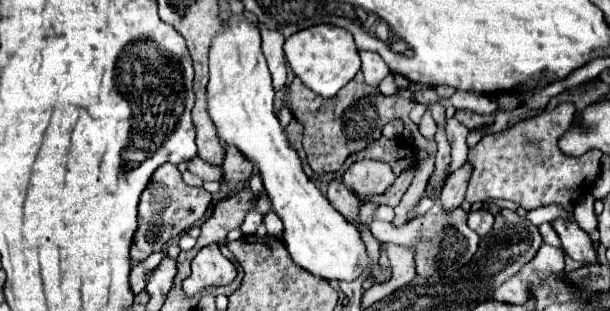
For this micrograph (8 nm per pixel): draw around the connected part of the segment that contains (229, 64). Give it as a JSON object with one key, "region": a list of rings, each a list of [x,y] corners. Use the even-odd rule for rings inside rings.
{"region":[[[250,21],[224,25],[210,43],[208,115],[220,139],[238,147],[260,171],[272,209],[284,221],[284,245],[296,265],[328,281],[354,281],[362,275],[372,283],[386,283],[388,275],[366,253],[358,229],[304,175],[298,153],[290,147],[274,115],[272,77],[260,47],[260,29]]]}

